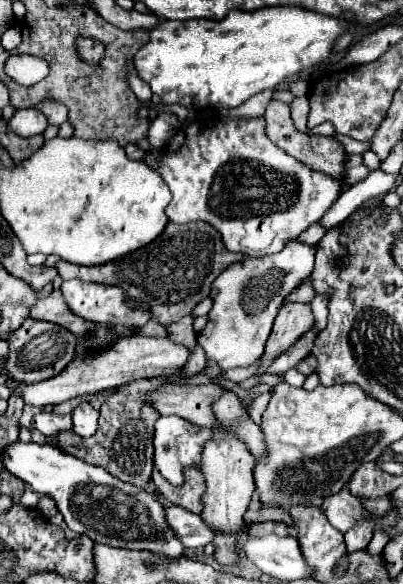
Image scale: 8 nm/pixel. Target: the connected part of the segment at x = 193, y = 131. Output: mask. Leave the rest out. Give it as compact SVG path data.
M257 117L257 119L249 119L249 121L237 121L237 119L209 119L209 121L197 121L197 123L189 123L185 129L181 127L179 133L169 141L167 145L167 151L163 151L163 155L159 159L151 157L151 153L145 157L145 163L151 163L155 171L159 171L159 175L163 177L163 181L169 185L171 189L171 195L173 199L169 201L169 205L165 207L165 215L169 217L169 221L173 223L189 223L193 219L201 219L201 221L207 221L211 223L213 227L217 227L217 231L221 231L223 235L223 243L229 251L241 251L243 255L249 255L249 257L263 257L263 255L269 255L269 253L277 253L281 251L281 247L289 241L289 239L295 239L299 233L303 233L309 225L317 223L325 211L329 211L329 207L337 201L337 197L343 193L343 187L341 187L341 181L331 177L331 175L325 175L321 171L315 171L311 169L309 165L297 161L295 157L287 155L285 151L281 151L277 145L273 145L269 139L267 139L267 133L265 133L265 121L263 117Z

